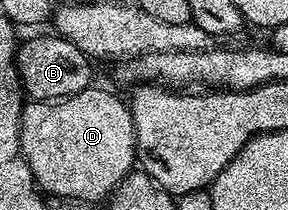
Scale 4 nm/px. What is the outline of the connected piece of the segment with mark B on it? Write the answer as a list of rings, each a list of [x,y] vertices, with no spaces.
[[[55,33],[36,35],[33,39],[26,40],[25,43],[23,40],[16,48],[16,68],[20,74],[20,85],[25,96],[32,101],[37,99],[69,99],[71,95],[80,95],[82,89],[93,86],[91,65],[93,66],[89,56],[84,55],[82,49],[78,49],[78,45],[60,38]]]

